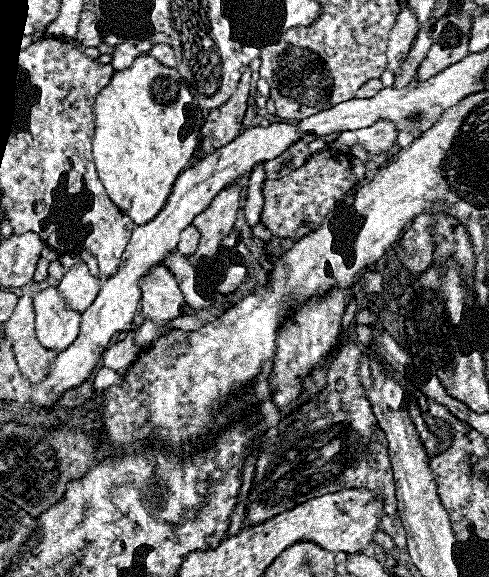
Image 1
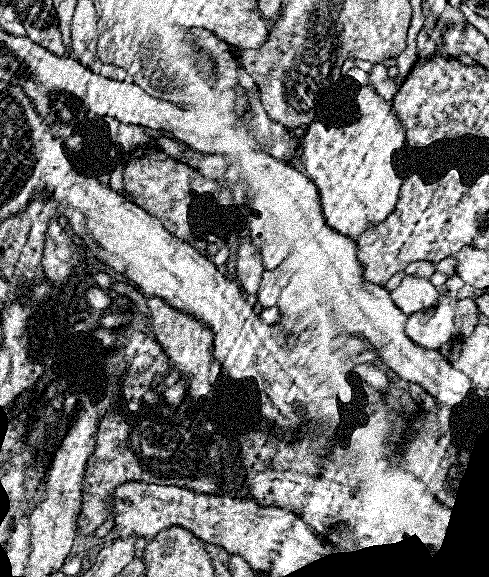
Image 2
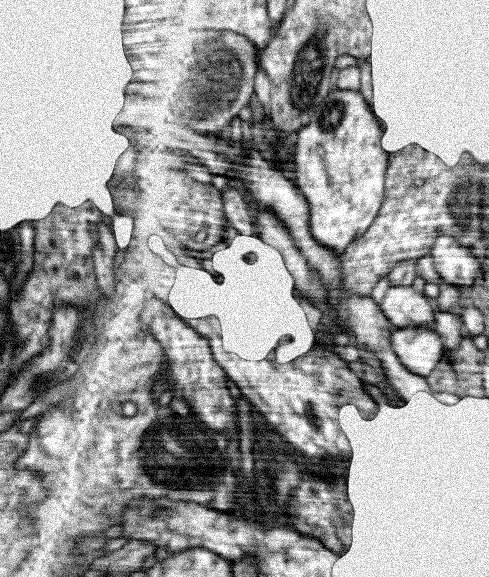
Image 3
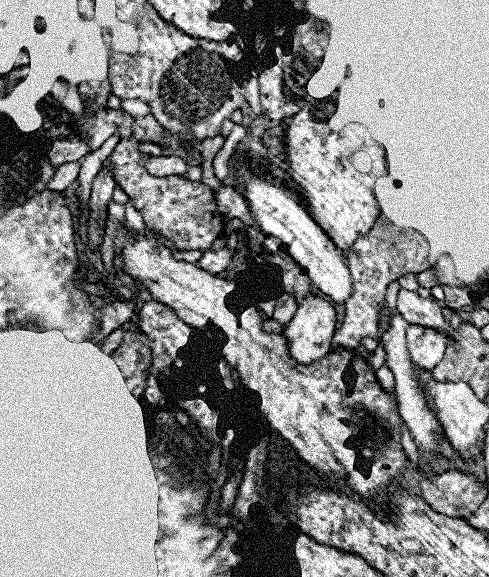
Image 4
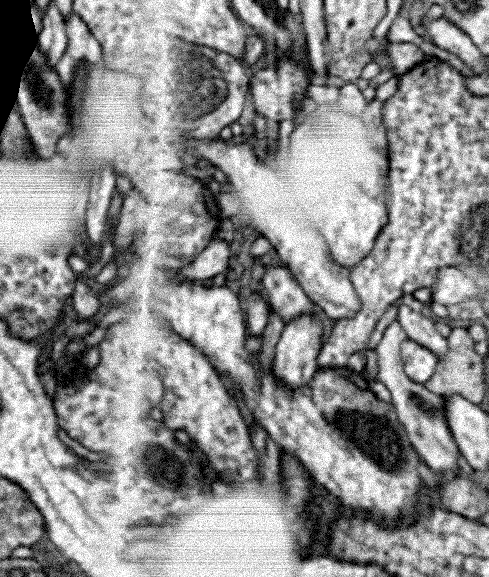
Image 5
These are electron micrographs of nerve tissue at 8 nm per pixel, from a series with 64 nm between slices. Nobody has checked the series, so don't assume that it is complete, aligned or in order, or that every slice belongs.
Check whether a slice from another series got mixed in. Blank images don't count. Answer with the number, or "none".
none

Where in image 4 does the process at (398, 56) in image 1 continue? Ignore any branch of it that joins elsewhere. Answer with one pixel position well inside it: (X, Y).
(94, 87)

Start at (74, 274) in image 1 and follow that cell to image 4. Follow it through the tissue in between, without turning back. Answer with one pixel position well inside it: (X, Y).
(414, 309)

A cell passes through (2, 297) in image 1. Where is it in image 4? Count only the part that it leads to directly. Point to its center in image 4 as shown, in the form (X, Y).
(480, 318)

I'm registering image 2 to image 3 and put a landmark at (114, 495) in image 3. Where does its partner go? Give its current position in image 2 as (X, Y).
(114, 485)

